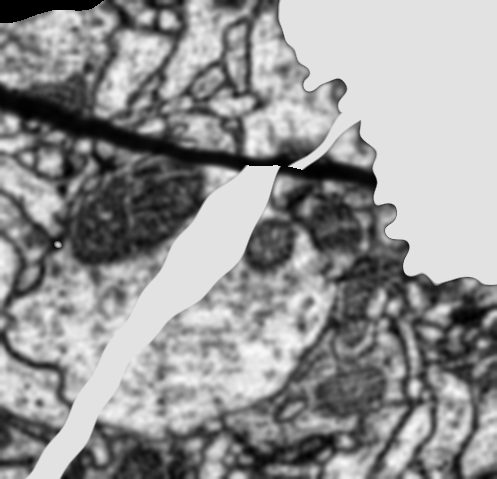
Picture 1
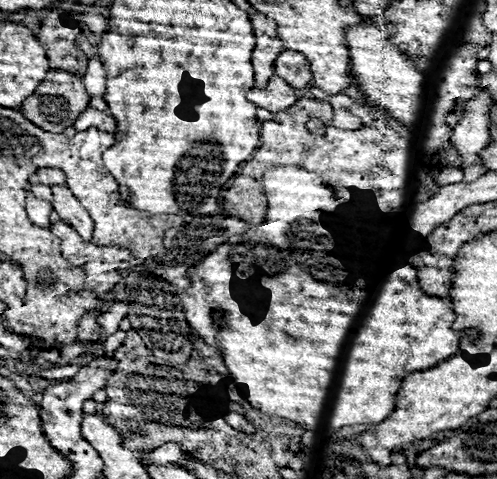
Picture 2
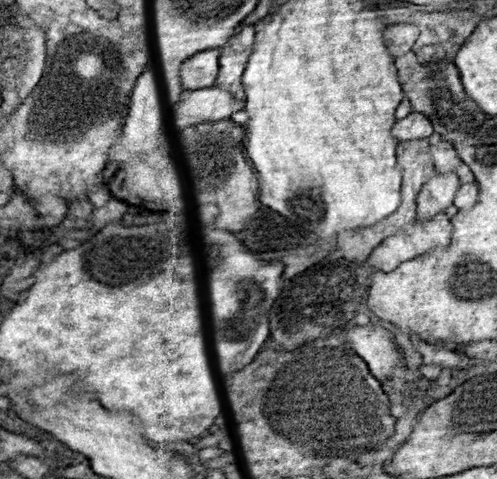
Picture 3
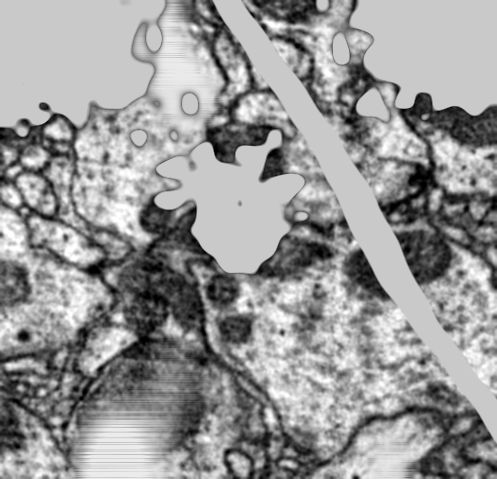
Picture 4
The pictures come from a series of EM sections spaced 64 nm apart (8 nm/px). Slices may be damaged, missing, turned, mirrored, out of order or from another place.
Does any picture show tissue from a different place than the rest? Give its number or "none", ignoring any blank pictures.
none

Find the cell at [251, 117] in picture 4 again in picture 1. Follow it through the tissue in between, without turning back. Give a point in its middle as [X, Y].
[223, 104]

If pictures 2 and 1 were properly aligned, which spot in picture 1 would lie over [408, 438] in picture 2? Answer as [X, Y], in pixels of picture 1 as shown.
[53, 426]

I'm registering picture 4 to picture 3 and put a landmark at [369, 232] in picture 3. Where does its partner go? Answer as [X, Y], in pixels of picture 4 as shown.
[104, 234]

